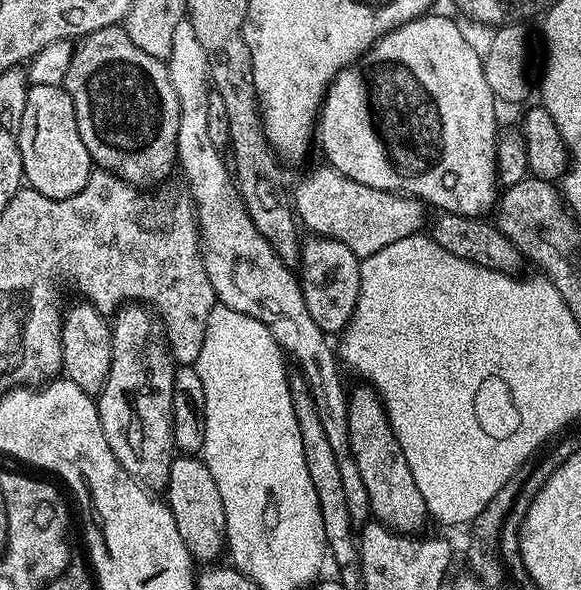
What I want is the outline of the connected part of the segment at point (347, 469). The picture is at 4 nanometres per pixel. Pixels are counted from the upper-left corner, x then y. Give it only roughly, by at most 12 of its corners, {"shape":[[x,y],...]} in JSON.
{"shape":[[190,20],[165,64],[216,302],[299,364],[351,520],[369,491],[349,393],[298,276],[253,227],[209,139],[209,59]]}

